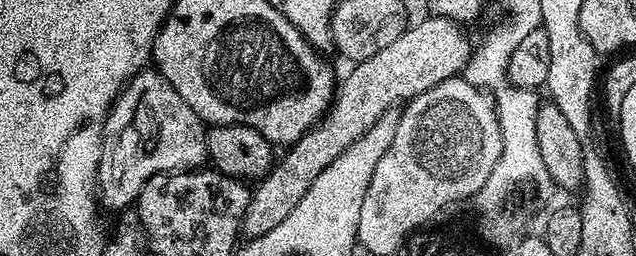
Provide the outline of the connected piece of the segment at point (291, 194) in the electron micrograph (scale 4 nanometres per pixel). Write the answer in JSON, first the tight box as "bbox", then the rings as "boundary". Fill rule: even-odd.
{"bbox":[241,16,473,240],"boundary":[[[438,16],[428,17],[424,22],[417,23],[416,26],[415,23],[408,25],[407,30],[401,32],[401,36],[397,36],[397,40],[393,40],[393,44],[381,48],[381,52],[377,52],[377,56],[369,56],[369,60],[354,63],[350,67],[351,71],[348,72],[347,79],[344,82],[342,79],[338,83],[335,101],[332,102],[330,110],[324,114],[322,120],[312,126],[310,130],[306,130],[284,153],[287,155],[280,162],[278,159],[266,176],[258,179],[257,185],[251,192],[249,208],[245,208],[241,227],[244,239],[250,240],[257,236],[265,236],[265,232],[273,232],[273,228],[277,228],[277,224],[281,224],[281,220],[285,220],[285,216],[289,216],[289,212],[293,212],[293,208],[297,208],[297,204],[301,204],[301,196],[305,196],[305,192],[309,192],[309,188],[313,188],[313,180],[317,180],[317,176],[321,176],[321,172],[325,172],[325,168],[332,166],[337,160],[337,156],[341,156],[357,140],[361,140],[361,136],[365,136],[373,128],[373,124],[377,124],[377,120],[381,120],[381,116],[385,116],[387,110],[402,107],[421,92],[425,92],[445,80],[462,75],[473,51],[473,42],[471,44],[467,39],[466,32],[463,31],[466,29],[453,19]]]}

